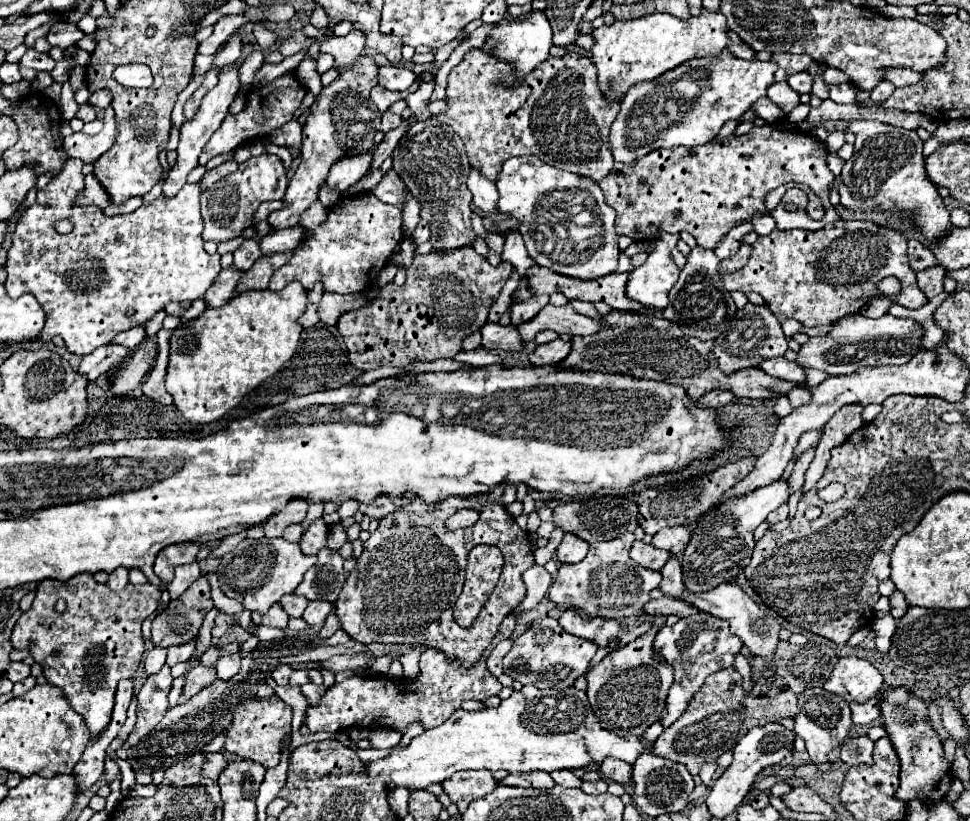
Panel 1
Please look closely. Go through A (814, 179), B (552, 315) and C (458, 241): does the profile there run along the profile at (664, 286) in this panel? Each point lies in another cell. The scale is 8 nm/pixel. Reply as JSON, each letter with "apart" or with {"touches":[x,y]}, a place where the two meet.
{"A":{"touches":[665,233]},"B":"apart","C":"apart"}

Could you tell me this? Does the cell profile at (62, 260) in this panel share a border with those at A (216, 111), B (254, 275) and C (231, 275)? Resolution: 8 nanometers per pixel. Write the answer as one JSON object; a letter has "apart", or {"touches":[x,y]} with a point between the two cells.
{"A":{"touches":[176,194]},"B":"apart","C":{"touches":[211,283]}}

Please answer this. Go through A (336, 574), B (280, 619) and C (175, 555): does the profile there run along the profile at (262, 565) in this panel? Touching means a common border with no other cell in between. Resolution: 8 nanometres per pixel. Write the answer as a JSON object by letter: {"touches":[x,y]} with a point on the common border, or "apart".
{"A":{"touches":[304,574]},"B":{"touches":[267,611]},"C":"apart"}

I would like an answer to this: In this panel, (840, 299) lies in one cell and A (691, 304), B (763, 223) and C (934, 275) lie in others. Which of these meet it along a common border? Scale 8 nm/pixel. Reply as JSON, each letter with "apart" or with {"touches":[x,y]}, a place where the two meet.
{"A":{"touches":[723,285]},"B":{"touches":[768,234]},"C":{"touches":[919,287]}}

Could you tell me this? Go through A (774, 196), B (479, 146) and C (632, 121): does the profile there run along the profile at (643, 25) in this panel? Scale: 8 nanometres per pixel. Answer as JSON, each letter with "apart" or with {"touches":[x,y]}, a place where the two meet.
{"A":"apart","B":{"touches":[598,84]},"C":{"touches":[666,72]}}

